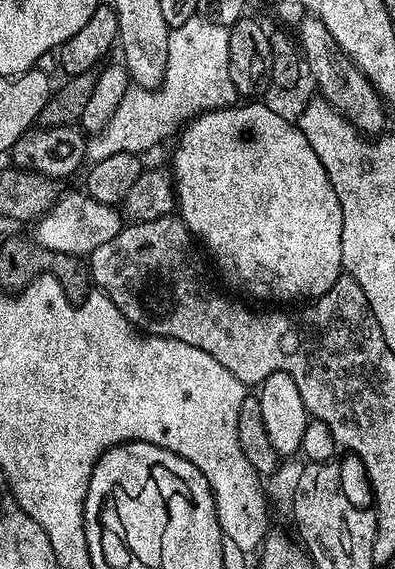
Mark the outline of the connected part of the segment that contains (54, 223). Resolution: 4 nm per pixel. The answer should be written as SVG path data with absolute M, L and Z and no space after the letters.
M88 192L81 194L62 193L55 205L36 219L38 246L54 250L70 256L88 256L95 252L107 240L115 240L115 236L123 229L123 214L118 207L99 204Z

